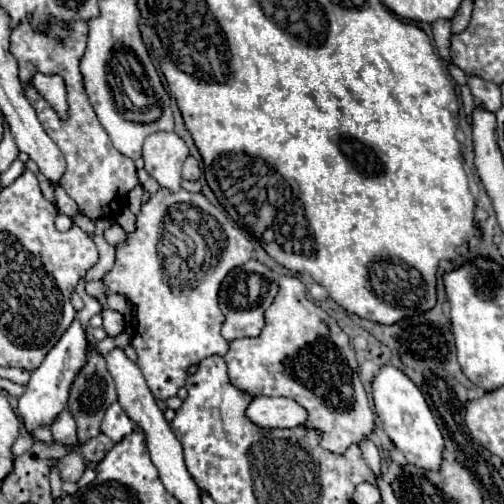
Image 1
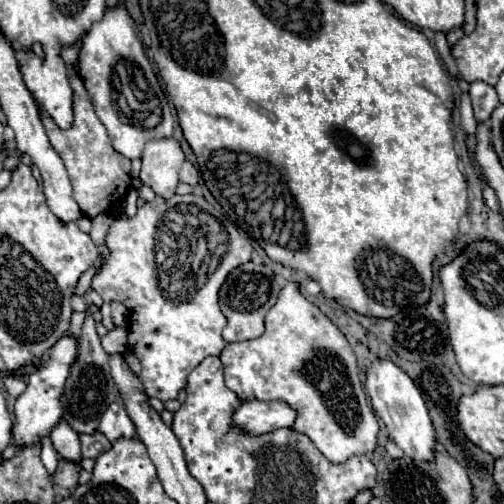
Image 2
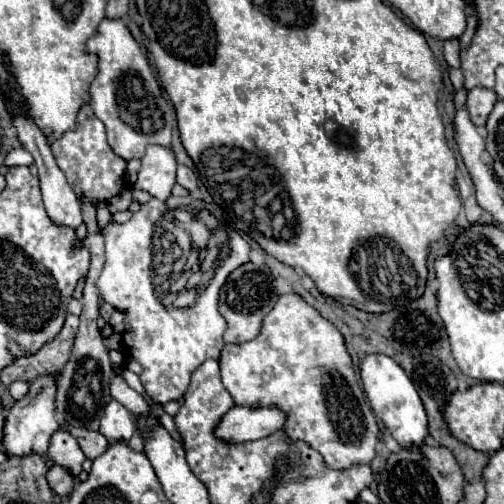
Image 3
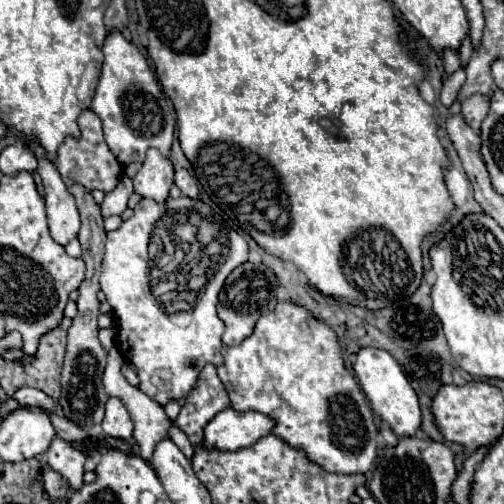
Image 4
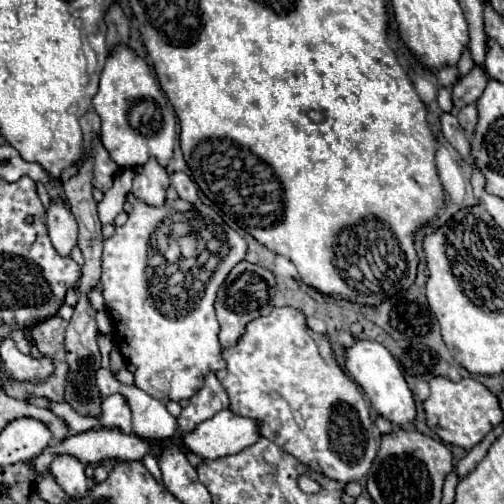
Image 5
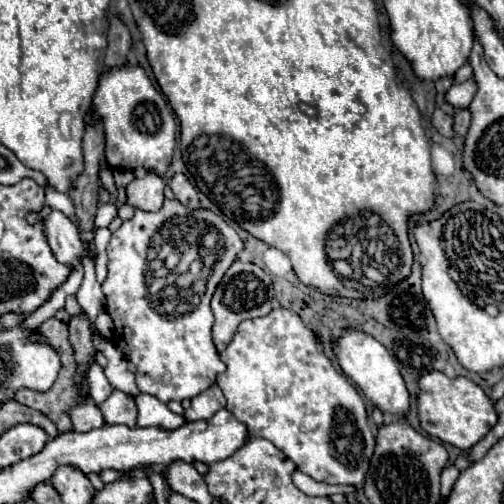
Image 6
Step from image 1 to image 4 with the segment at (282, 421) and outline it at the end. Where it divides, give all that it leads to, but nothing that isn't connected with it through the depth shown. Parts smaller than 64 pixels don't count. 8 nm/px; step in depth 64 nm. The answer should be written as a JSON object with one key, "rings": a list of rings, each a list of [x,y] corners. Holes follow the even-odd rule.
{"rings":[[[232,408],[222,410],[204,428],[202,448],[234,452],[238,448],[248,448],[262,436],[270,434],[272,420],[260,412],[234,412]]]}

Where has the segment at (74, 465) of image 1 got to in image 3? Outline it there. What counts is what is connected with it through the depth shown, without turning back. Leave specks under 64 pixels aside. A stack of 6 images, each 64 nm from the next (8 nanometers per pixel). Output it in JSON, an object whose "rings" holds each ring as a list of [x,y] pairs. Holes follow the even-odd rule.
{"rings":[[[52,466],[48,470],[48,474],[46,474],[46,480],[48,480],[52,492],[58,494],[58,496],[66,496],[66,494],[72,492],[74,478],[64,468],[60,468],[60,466]]]}

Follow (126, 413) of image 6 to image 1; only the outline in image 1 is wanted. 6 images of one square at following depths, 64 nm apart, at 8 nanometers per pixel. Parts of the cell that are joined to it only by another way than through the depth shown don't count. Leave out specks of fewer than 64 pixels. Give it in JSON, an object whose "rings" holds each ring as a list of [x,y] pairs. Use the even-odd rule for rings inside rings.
{"rings":[[[114,402],[106,414],[104,414],[104,420],[102,420],[102,434],[106,434],[112,442],[120,442],[124,436],[132,434],[136,428],[136,424],[126,416],[126,412],[120,408],[118,402]]]}

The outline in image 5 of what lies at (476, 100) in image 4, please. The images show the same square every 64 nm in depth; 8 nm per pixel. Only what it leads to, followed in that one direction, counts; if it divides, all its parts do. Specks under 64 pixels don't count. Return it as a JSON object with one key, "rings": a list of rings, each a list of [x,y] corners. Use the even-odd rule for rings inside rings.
{"rings":[[[468,104],[458,112],[458,122],[464,128],[464,132],[472,134],[476,128],[476,104]]]}

